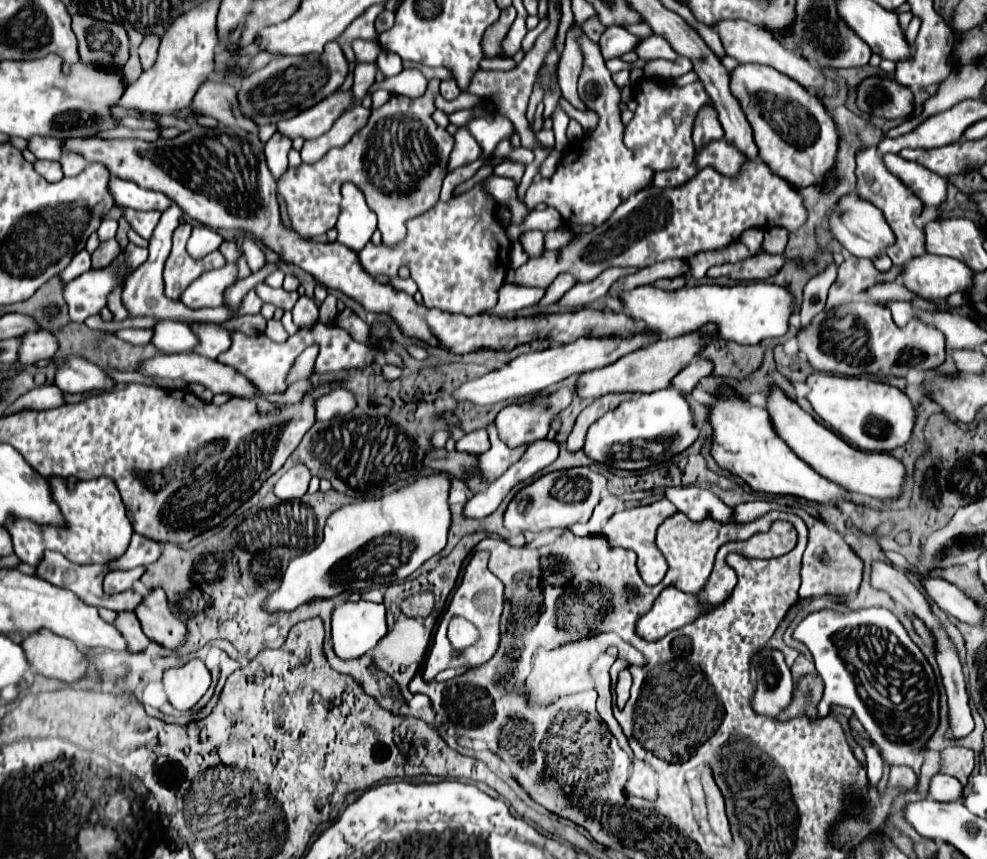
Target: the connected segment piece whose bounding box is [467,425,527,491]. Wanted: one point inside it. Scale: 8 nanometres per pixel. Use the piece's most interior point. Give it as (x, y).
(496, 460)

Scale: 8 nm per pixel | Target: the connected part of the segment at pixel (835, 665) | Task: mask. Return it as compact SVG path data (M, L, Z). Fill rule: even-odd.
M879 607L855 609L847 613L819 611L807 615L793 635L813 653L817 673L825 683L823 701L827 701L829 705L835 703L853 709L867 735L881 749L881 755L889 765L909 765L915 773L919 773L919 751L939 723L939 693L931 665L927 663L919 647L909 639L899 619L891 611Z

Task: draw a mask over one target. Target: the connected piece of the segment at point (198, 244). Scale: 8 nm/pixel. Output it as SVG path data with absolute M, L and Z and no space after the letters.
M197 225L197 227L193 227L192 229L186 249L191 257L201 259L201 257L205 257L207 253L219 249L219 245L221 245L223 241L225 241L225 239L223 239L215 229L211 229L211 227L207 227L207 225Z

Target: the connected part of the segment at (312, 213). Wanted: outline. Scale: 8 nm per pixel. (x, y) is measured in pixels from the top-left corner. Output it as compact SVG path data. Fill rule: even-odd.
M431 79L427 85L425 95L421 97L403 97L403 95L391 95L385 105L379 109L371 109L371 115L367 119L367 125L359 129L349 143L343 147L329 149L317 163L305 165L301 163L299 167L289 167L283 177L277 181L277 193L285 199L287 203L287 213L291 219L291 229L297 231L303 239L311 239L315 235L327 233L339 217L341 211L341 185L345 181L353 181L367 199L369 209L377 215L377 229L383 235L385 245L395 245L395 241L403 239L405 233L405 221L425 213L429 207L433 207L439 201L441 193L441 181L447 175L447 157L451 153L453 137L441 129L433 121L433 111L435 111L435 97L439 95L439 79Z

